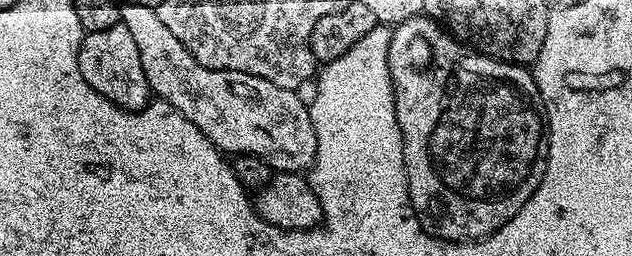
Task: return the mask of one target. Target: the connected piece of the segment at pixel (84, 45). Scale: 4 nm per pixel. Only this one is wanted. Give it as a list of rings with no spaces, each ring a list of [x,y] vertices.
[[[123,24],[111,27],[107,31],[95,31],[94,33],[85,33],[81,38],[81,46],[79,47],[79,71],[83,75],[83,79],[87,79],[87,83],[95,91],[99,91],[99,95],[103,95],[113,105],[118,105],[120,109],[144,109],[151,100],[151,90],[149,80],[143,71],[143,59],[139,57],[139,47],[135,45],[135,38],[131,35],[131,31],[127,31],[127,27]]]

